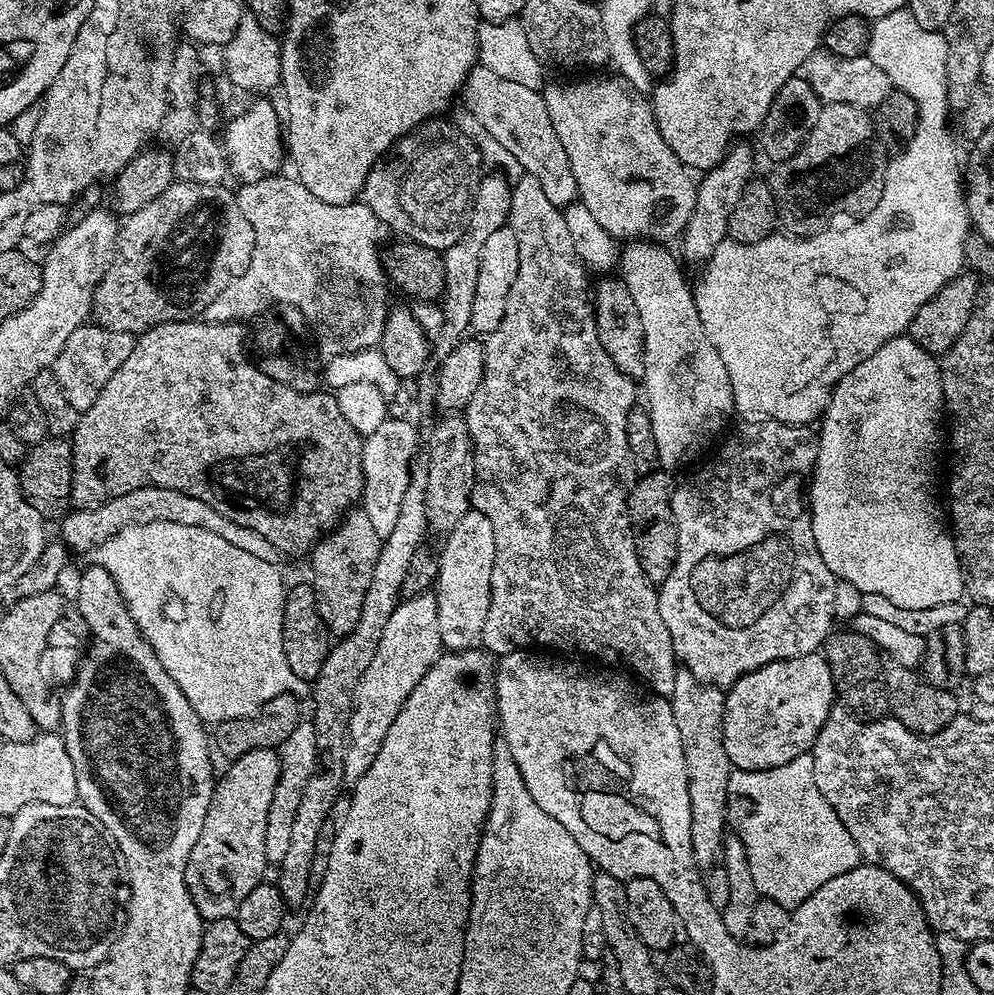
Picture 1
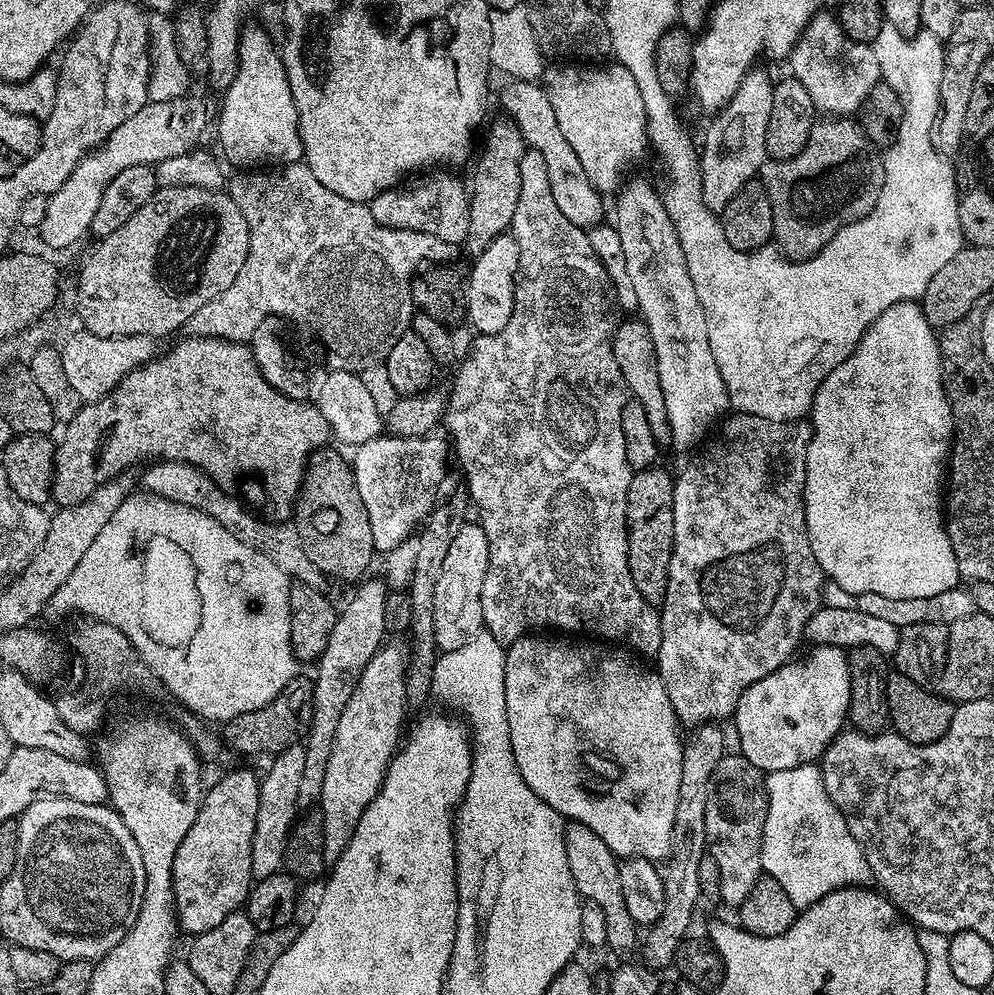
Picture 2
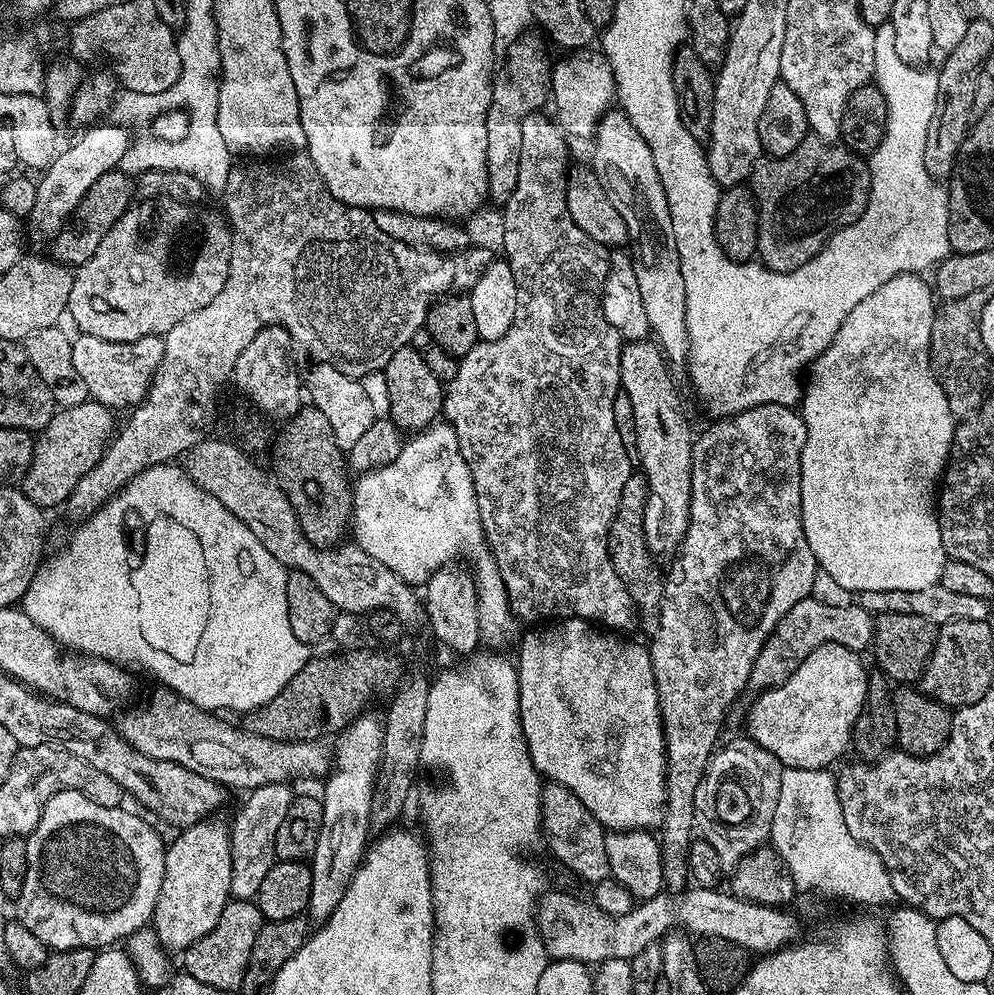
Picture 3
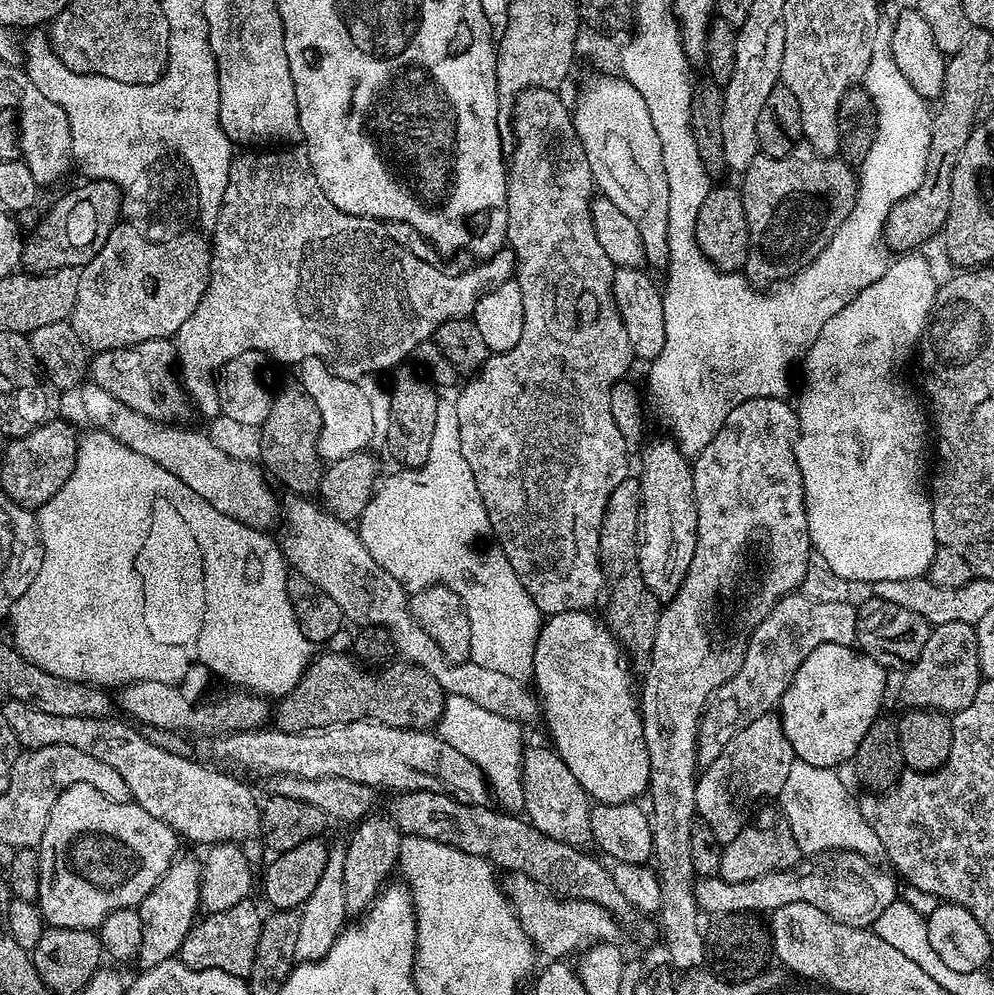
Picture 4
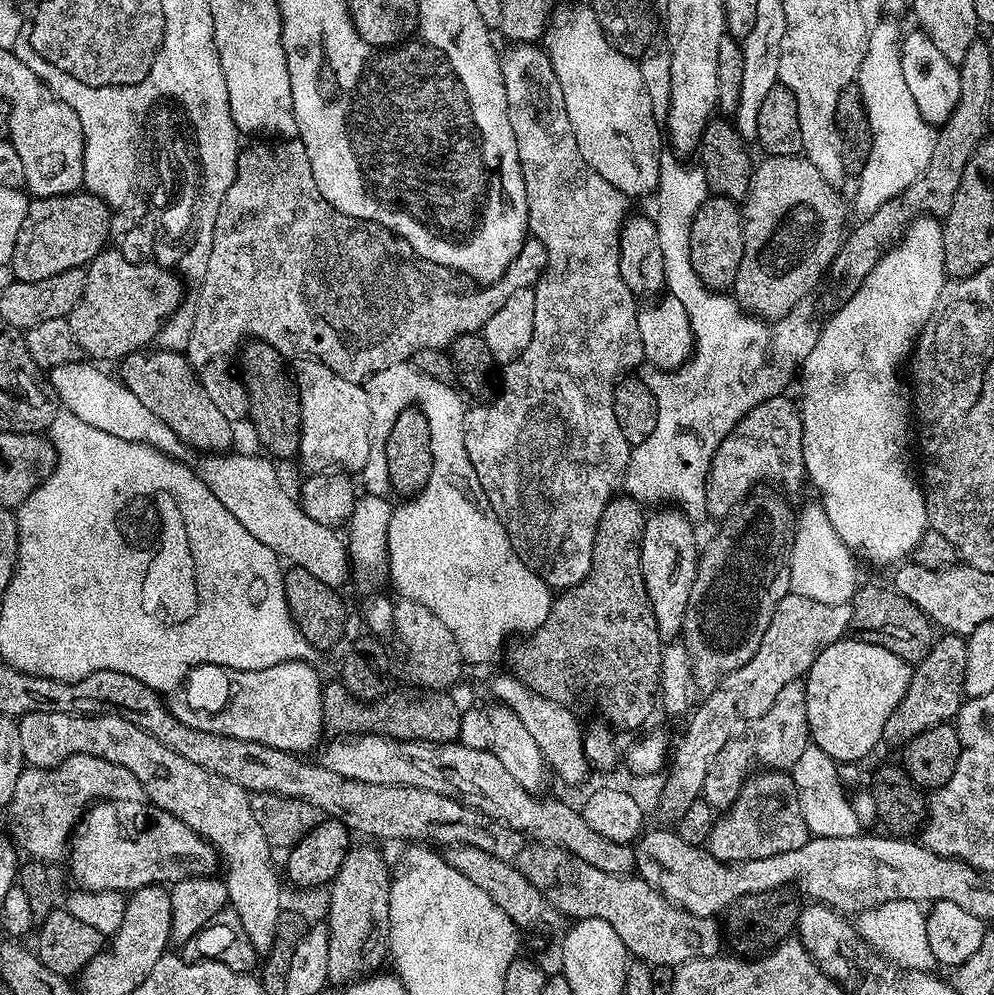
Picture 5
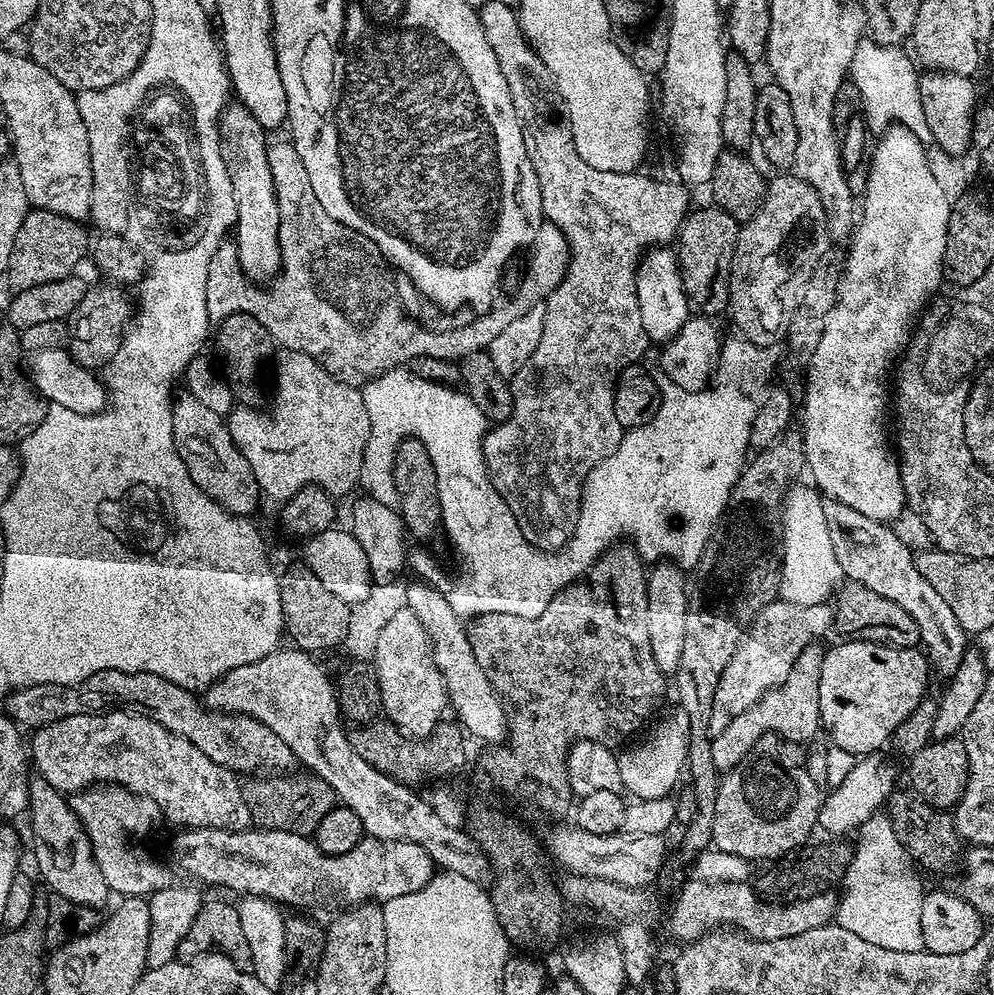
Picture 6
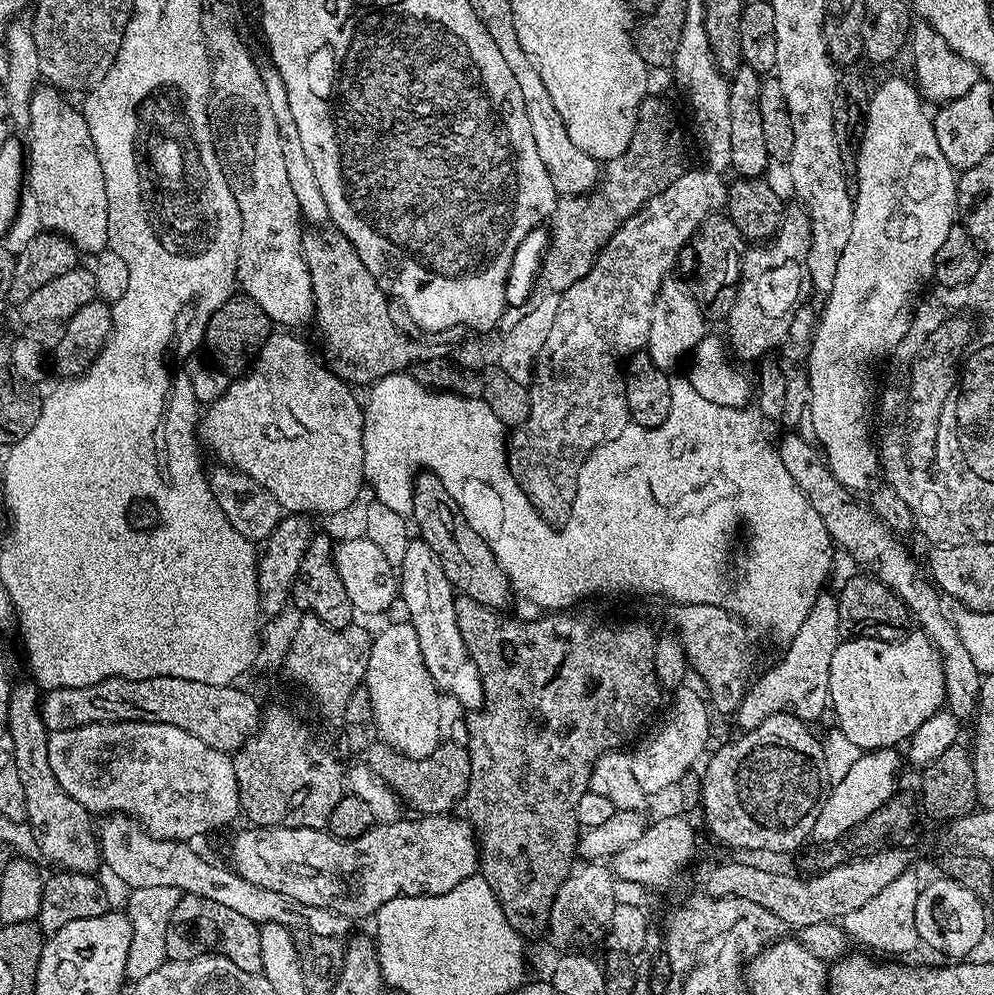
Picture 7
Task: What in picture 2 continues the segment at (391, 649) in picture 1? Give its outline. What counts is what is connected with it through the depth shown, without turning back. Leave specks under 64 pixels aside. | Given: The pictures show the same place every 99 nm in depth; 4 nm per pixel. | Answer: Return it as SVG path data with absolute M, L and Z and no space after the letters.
M387 650L376 652L374 658L366 662L366 670L362 670L354 686L354 694L350 694L350 702L346 702L346 710L342 710L342 718L338 718L338 730L334 734L330 762L326 762L326 774L322 778L322 790L318 801L318 811L324 820L325 861L335 862L346 850L358 826L358 818L362 818L366 806L370 806L370 802L380 793L380 788L384 785L388 764L396 755L398 745L401 743L400 727L404 724L404 710L406 711L408 706L405 671L405 657L403 660L398 653L387 652Z

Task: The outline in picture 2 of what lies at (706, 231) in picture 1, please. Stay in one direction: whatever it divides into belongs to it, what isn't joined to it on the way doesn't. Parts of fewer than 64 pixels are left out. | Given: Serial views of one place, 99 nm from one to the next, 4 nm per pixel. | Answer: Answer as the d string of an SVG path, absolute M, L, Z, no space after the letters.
M749 70L744 75L736 93L729 98L723 108L719 109L717 116L720 117L713 122L712 129L705 134L704 148L702 144L699 149L702 200L706 202L706 206L710 206L712 212L717 214L723 213L730 198L734 198L734 194L738 194L738 190L742 190L742 186L746 186L746 182L757 179L761 166L769 159L766 150L766 125L770 123L770 106L774 102L774 94L772 93L774 80L766 73L756 71Z

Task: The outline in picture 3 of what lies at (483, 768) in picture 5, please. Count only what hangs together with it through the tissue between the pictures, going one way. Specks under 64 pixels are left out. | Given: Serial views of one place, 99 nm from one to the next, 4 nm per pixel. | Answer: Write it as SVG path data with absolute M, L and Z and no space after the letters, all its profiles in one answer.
M156 686L148 696L148 701L141 708L129 707L119 713L120 721L115 721L114 727L120 737L134 750L146 754L155 760L169 760L194 774L202 774L202 778L210 778L214 782L223 784L225 789L244 788L251 790L267 784L288 784L297 776L300 780L312 780L315 776L324 778L333 771L334 752L331 747L324 745L323 739L291 740L278 742L272 738L262 738L258 734L250 734L243 727L231 724L231 719L214 712L205 712L200 705L190 702L185 696L179 696L169 688Z

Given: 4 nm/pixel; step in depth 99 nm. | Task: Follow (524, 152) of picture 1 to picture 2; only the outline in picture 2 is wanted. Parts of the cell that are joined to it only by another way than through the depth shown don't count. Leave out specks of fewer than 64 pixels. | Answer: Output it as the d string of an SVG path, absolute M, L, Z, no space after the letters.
M515 80L506 83L504 93L500 96L500 104L507 115L519 126L525 145L531 151L540 152L546 161L546 174L550 174L550 191L554 194L554 202L558 202L558 210L574 222L574 226L585 230L596 227L605 219L605 197L586 178L582 170L582 162L578 162L578 154L566 142L562 130L558 127L558 118L554 115L554 106L550 106L550 98L539 83Z

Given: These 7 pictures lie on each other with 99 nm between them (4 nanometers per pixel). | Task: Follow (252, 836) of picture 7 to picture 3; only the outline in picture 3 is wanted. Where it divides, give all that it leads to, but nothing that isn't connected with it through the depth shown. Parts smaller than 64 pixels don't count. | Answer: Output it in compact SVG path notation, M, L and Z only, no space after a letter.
M62 790L58 794L54 794L54 798L50 798L50 802L46 802L42 816L38 818L38 824L26 837L26 878L22 882L22 890L14 898L14 904L16 904L14 916L22 926L26 926L26 930L35 934L52 952L65 952L75 948L103 950L117 942L125 941L131 932L145 927L151 921L152 912L156 909L158 902L158 894L162 890L166 840L163 840L142 817L127 812L126 808L124 806L118 808L98 806L98 802L94 802L78 790Z

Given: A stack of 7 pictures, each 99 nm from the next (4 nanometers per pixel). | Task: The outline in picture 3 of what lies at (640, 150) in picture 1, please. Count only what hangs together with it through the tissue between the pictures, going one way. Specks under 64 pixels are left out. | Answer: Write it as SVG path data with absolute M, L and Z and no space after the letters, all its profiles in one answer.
M572 50L552 64L551 107L556 107L554 119L569 137L591 141L596 135L600 119L613 107L617 99L616 79L603 51Z

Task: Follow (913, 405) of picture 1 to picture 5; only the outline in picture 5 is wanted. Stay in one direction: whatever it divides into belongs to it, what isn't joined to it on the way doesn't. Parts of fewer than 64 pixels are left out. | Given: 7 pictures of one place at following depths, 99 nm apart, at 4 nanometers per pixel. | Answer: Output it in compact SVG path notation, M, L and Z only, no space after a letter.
M921 215L913 219L912 223L903 229L902 235L881 255L878 263L863 273L862 279L857 283L853 293L847 300L839 305L836 316L829 318L819 329L814 350L804 359L802 365L802 376L804 372L804 397L799 397L798 407L800 410L800 421L804 427L802 446L804 447L804 470L810 484L820 491L819 499L824 505L826 518L830 520L830 526L834 528L838 538L850 550L856 548L864 552L868 560L876 564L892 564L911 557L924 532L929 531L928 511L924 505L924 493L921 485L908 473L908 428L904 423L910 420L910 411L906 408L906 392L902 391L898 383L898 361L902 350L907 349L912 328L918 326L922 317L933 309L933 301L938 294L942 294L946 283L944 270L944 229L939 219L931 216Z

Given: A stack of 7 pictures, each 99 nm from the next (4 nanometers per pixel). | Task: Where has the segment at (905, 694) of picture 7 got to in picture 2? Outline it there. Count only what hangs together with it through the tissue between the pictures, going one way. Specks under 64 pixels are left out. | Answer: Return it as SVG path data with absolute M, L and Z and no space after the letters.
M829 644L813 647L811 651L804 664L784 664L754 682L738 698L734 721L740 739L739 755L765 774L819 761L848 720L848 652Z

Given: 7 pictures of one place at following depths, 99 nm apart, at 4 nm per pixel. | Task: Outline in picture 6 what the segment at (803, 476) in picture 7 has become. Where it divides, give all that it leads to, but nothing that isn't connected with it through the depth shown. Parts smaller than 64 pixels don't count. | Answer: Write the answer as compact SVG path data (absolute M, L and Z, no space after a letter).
M825 503L824 513L841 575L851 583L867 586L876 594L898 602L898 606L917 623L921 645L933 671L944 675L944 678L953 676L968 651L968 633L938 590L921 575L913 549L899 540L891 525L868 518L844 503Z

